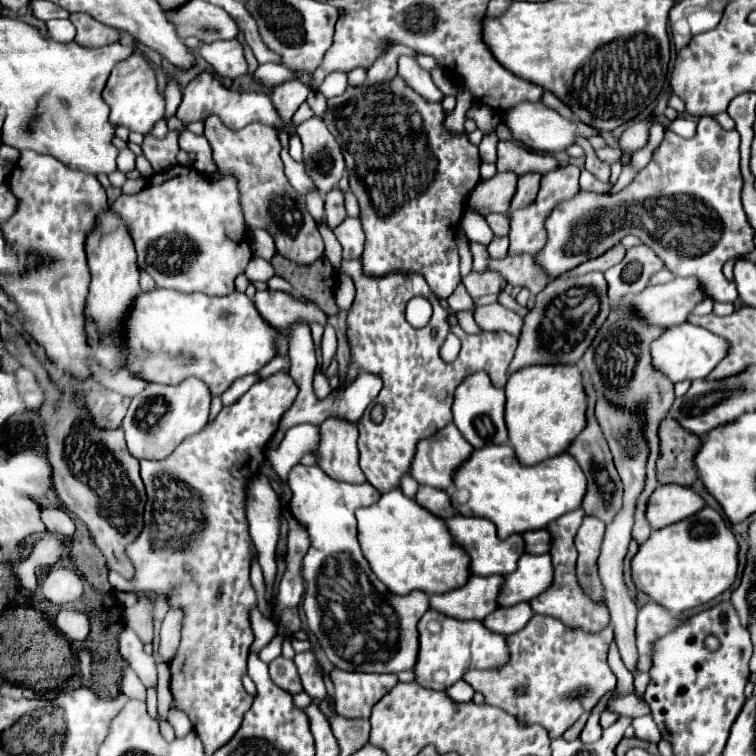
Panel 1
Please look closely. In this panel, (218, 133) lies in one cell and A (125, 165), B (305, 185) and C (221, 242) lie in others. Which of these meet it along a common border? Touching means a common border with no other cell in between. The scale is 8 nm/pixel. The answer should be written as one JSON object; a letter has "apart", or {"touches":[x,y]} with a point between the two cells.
{"A":"apart","B":{"touches":[286,175]},"C":{"touches":[239,196]}}

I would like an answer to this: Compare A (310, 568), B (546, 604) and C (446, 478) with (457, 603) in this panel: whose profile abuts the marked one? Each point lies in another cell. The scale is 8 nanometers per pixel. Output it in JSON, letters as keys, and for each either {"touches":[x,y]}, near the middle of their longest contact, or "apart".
{"A":{"touches":[428,602]},"B":"apart","C":"apart"}

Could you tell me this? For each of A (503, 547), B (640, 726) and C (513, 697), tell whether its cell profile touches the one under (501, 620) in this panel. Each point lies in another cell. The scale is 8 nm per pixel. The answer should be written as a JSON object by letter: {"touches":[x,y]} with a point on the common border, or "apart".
{"A":"apart","B":"apart","C":{"touches":[522,627]}}

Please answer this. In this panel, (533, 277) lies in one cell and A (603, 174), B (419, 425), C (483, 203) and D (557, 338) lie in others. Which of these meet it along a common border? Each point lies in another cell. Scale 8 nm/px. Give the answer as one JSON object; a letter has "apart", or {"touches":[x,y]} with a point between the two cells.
{"A":"apart","B":"apart","C":"apart","D":{"touches":[543,288]}}

